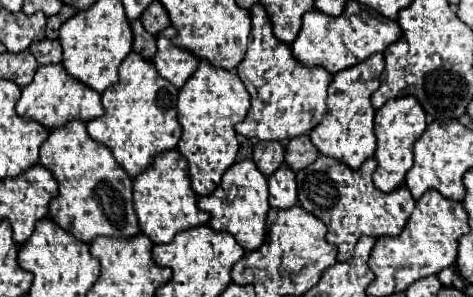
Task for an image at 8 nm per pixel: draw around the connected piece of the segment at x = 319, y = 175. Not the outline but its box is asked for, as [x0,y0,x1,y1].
[297,156,415,262]

